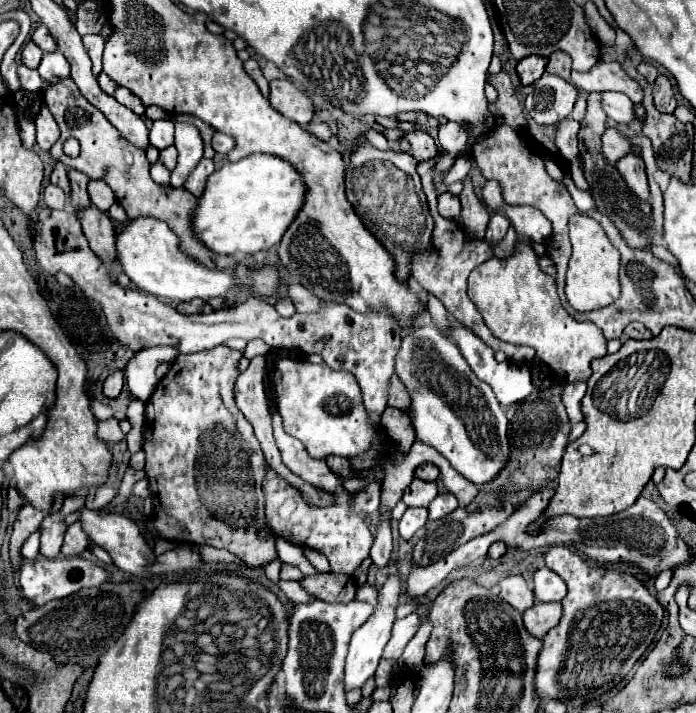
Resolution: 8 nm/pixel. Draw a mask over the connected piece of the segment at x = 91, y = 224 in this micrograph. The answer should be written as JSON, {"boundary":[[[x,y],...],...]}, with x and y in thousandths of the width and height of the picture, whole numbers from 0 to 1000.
{"boundary":[[[135,286],[115,292],[109,297],[109,306],[121,323],[121,331],[129,342],[129,351],[135,356],[141,356],[149,367],[161,367],[164,365],[164,314],[155,306],[152,297],[141,295]]]}

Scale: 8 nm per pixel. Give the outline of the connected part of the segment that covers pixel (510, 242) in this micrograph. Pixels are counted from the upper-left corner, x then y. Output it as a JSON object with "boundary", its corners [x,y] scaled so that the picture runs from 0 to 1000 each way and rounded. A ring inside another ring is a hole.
{"boundary":[[[733,317],[730,328],[727,328],[718,339],[704,342],[704,345],[707,345],[707,353],[710,353],[710,359],[713,359],[713,362],[727,362],[727,359],[733,359],[733,356],[736,356],[736,348],[739,348],[739,342],[741,342],[741,339],[744,339],[741,323]]]}

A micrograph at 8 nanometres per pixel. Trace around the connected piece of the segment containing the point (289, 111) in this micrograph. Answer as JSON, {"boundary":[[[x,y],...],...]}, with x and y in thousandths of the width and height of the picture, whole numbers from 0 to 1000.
{"boundary":[[[391,112],[388,115],[388,146],[408,160],[411,165],[440,177],[451,163],[448,140],[437,126],[422,121],[417,112]]]}

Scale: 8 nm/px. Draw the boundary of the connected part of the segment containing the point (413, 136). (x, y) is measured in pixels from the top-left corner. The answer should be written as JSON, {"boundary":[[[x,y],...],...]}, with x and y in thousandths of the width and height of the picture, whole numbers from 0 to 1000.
{"boundary":[[[609,182],[580,185],[580,191],[575,191],[575,194],[563,202],[563,210],[592,216],[601,227],[618,224],[618,222],[624,222],[624,219],[629,216],[626,199],[624,199],[621,191],[618,191],[615,185],[609,185]]]}

